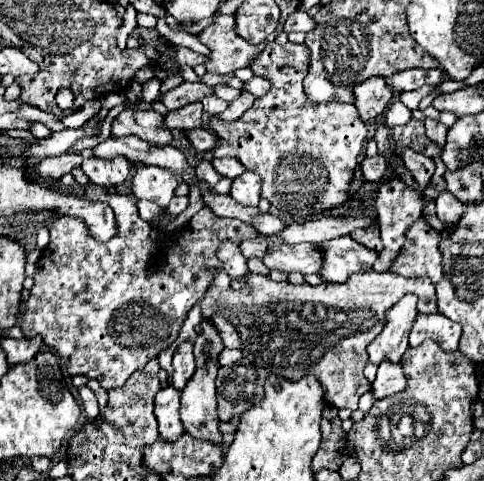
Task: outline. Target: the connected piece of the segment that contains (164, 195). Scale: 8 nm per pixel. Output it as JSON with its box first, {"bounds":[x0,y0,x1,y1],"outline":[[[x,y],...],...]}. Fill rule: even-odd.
{"bounds":[132,166,178,208],"outline":[[[140,166],[132,178],[134,196],[156,202],[162,208],[166,208],[168,202],[174,198],[176,186],[178,178],[158,166]]]}

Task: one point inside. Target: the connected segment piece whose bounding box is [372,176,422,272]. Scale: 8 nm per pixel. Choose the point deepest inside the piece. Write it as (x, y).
(398, 207)

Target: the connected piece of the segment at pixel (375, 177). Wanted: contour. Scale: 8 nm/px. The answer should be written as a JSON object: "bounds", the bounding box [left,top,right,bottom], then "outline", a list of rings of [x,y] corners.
{"bounds":[360,154,390,182],"outline":[[[376,154],[376,156],[372,156],[372,158],[364,158],[362,164],[360,164],[360,170],[362,170],[362,174],[364,174],[364,178],[366,178],[368,182],[380,182],[380,180],[384,180],[384,178],[388,176],[388,172],[390,172],[386,160],[384,160],[380,154]]]}

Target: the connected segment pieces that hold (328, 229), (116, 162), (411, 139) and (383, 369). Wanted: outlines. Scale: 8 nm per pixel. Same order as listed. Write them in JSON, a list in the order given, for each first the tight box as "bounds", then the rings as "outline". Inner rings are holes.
[{"bounds":[276,216,376,244],"outline":[[[326,216],[326,218],[314,220],[314,222],[290,224],[276,236],[284,244],[300,244],[300,242],[320,244],[320,242],[328,242],[332,238],[346,236],[356,228],[370,226],[370,222],[376,222],[376,220],[374,218],[332,218],[332,216]]]},{"bounds":[80,156,130,188],"outline":[[[92,156],[92,158],[86,158],[80,168],[90,178],[92,184],[102,186],[102,188],[120,186],[130,174],[130,162],[122,156],[116,156],[112,160]]]},{"bounds":[392,120,440,158],"outline":[[[410,120],[406,126],[396,126],[392,128],[392,138],[394,138],[394,146],[396,146],[396,154],[400,154],[402,146],[410,146],[416,152],[422,152],[430,158],[434,158],[436,154],[440,154],[438,146],[426,138],[424,132],[424,124],[418,120]]]},{"bounds":[372,360,406,398],"outline":[[[384,360],[378,366],[378,374],[376,380],[372,382],[372,390],[374,390],[374,398],[386,398],[392,396],[396,392],[402,392],[406,388],[406,376],[404,376],[404,360],[400,362],[392,362],[392,360]]]}]

